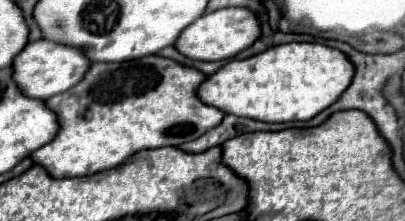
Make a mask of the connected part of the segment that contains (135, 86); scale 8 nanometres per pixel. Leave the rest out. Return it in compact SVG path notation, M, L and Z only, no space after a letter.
M145 56L129 62L91 64L89 70L85 72L85 78L77 82L77 86L45 100L45 106L57 114L59 130L51 142L35 150L29 158L35 164L43 166L47 174L51 174L53 178L89 176L99 170L109 170L119 166L139 150L179 146L189 140L195 140L213 126L217 126L225 116L221 110L213 106L203 106L203 102L197 98L197 86L203 80L205 74L201 74L199 70L181 66L175 60L167 60L161 56Z

